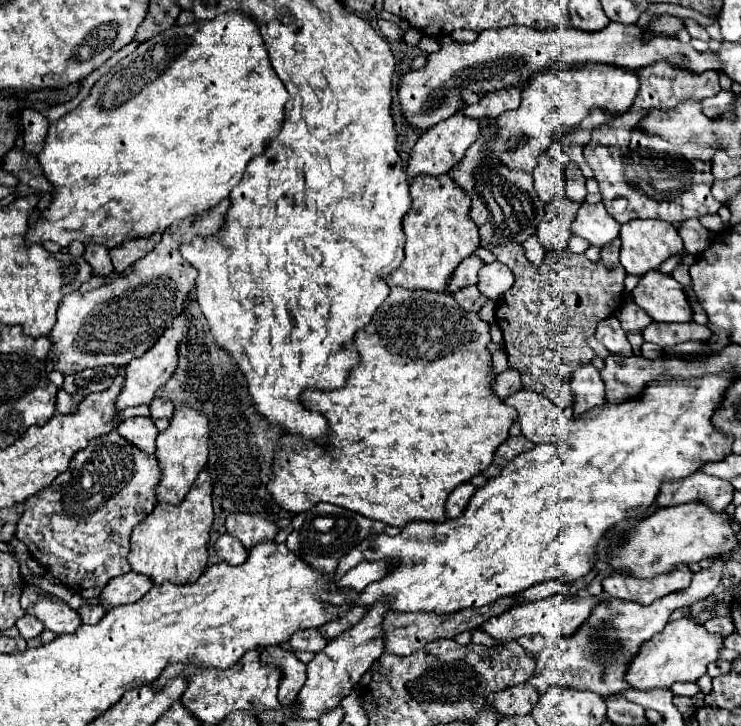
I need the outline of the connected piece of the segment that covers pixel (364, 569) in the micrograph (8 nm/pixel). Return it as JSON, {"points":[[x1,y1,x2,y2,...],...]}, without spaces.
{"points":[[378,560,378,562,360,562,354,570,348,570,348,574,344,574,338,582,336,582,336,588,342,590,342,588,348,588,348,590,354,590,356,594,360,594,370,582,376,582,380,578,384,578,386,574,390,574,392,570,392,562,388,560]]}

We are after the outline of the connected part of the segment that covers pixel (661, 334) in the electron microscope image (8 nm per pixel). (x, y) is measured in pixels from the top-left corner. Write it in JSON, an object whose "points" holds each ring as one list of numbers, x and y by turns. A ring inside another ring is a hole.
{"points":[[650,322,642,330,642,338,646,342,658,344,658,346,676,346,680,342,706,341,712,332,704,325,696,322,684,322,684,324,662,324,662,322]]}

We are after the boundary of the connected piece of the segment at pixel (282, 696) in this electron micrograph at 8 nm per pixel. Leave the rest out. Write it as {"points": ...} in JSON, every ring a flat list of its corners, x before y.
{"points":[[280,646,268,648,262,654,262,662,264,664,274,662,282,670,284,678,280,682,278,700,280,700,282,706,288,706,292,710,292,706,296,706,298,692,300,692,300,688,306,682,306,664,302,664,292,652,288,652,288,650,280,648]]}

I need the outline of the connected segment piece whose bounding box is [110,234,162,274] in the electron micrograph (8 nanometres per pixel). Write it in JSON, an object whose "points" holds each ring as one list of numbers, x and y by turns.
{"points":[[152,234,148,238,140,238,134,242,124,242,124,246,110,250,110,260,114,264,114,272,122,274,126,272,136,260,144,258,148,252,154,250,154,246,160,242,160,234]]}

